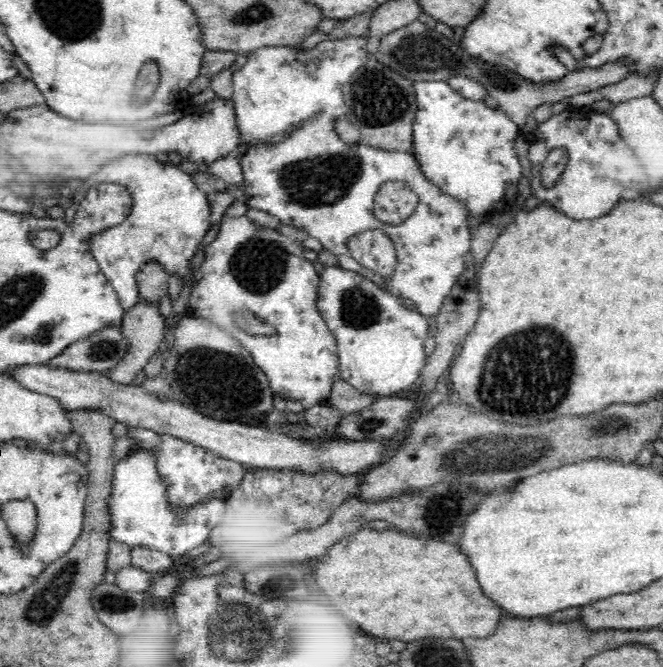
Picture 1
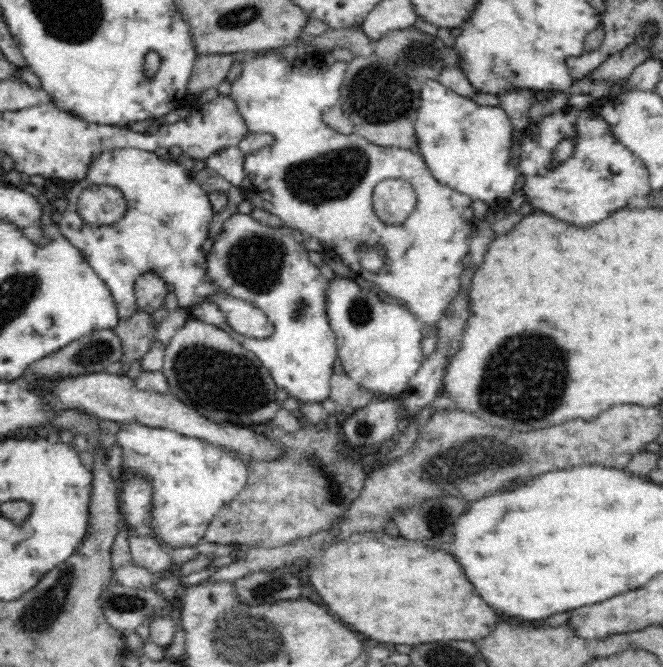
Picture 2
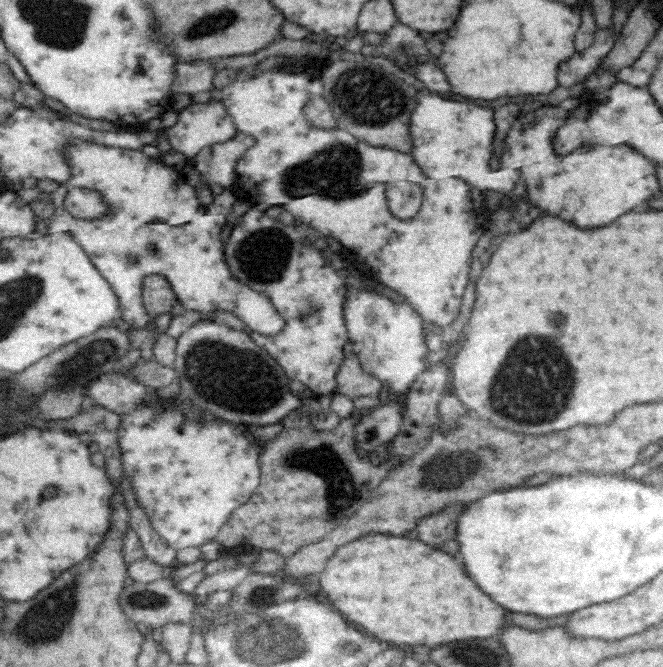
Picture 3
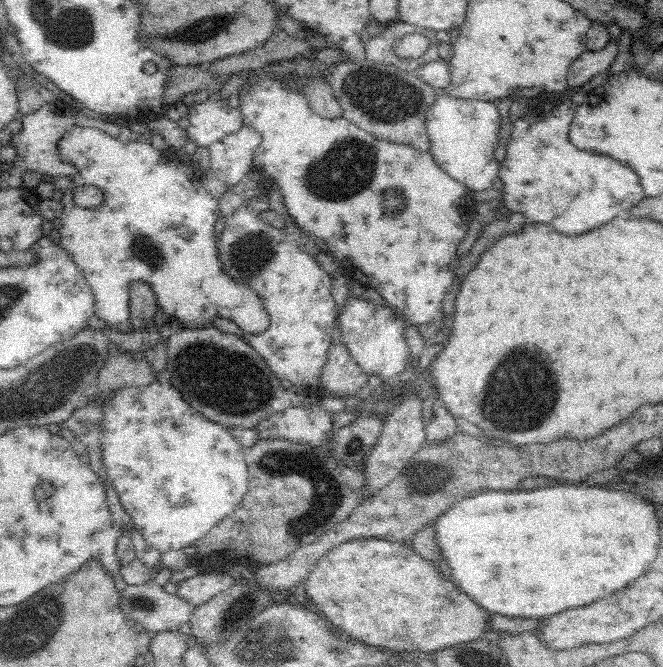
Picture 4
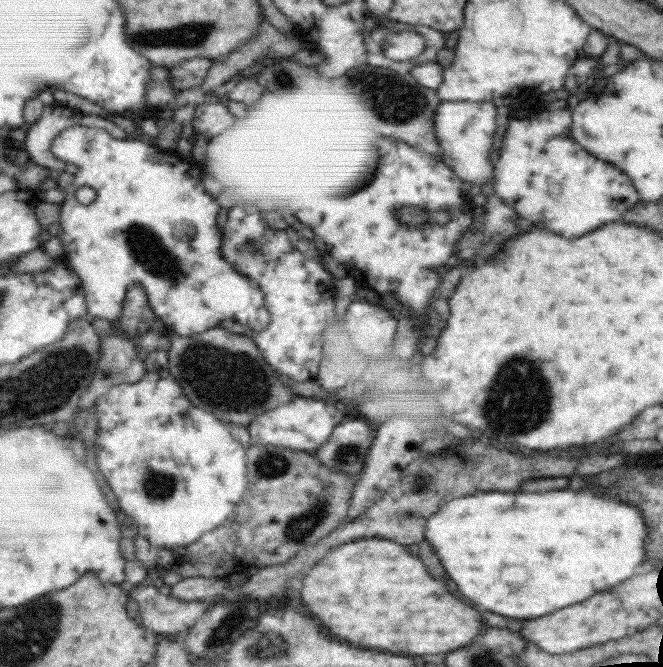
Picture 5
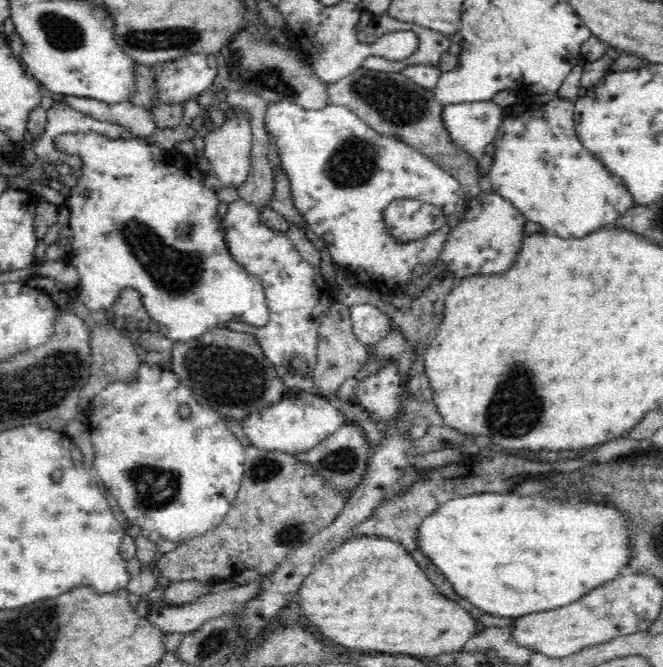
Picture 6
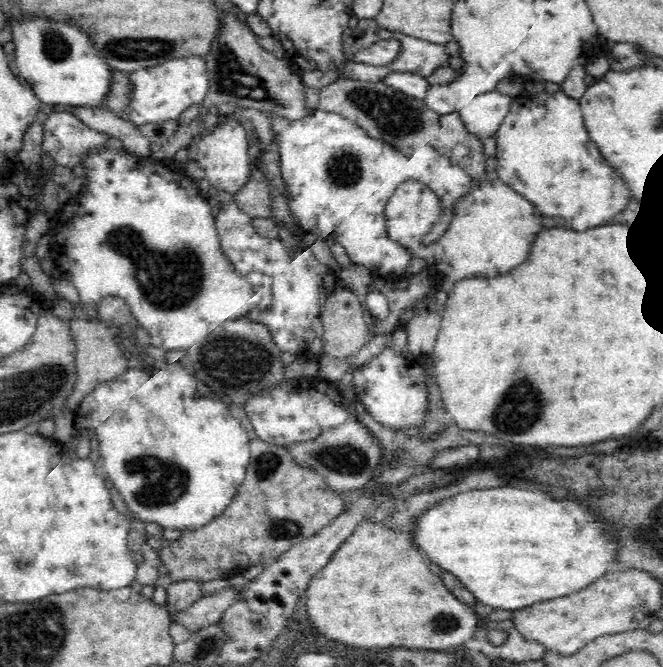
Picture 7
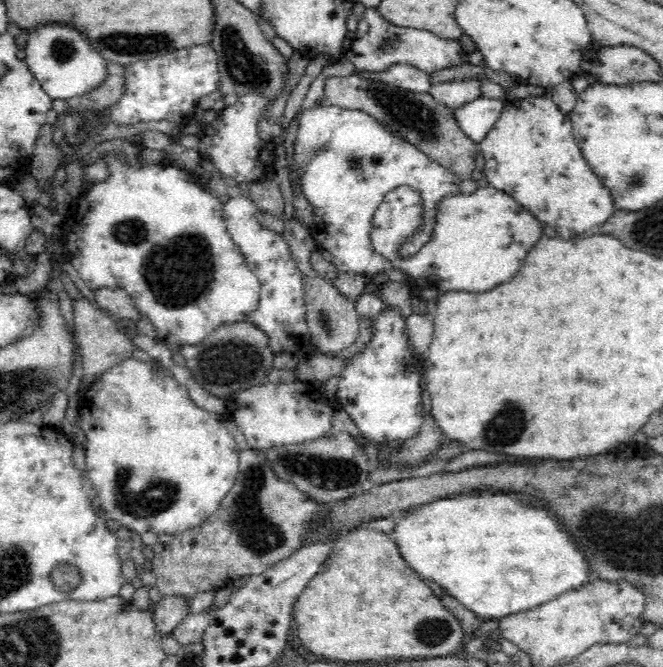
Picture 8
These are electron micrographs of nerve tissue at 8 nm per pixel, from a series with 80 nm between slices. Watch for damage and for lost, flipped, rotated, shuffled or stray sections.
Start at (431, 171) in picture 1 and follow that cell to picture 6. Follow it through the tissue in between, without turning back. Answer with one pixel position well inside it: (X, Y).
(472, 126)

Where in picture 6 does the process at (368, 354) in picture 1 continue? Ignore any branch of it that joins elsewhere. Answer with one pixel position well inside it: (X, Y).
(371, 326)

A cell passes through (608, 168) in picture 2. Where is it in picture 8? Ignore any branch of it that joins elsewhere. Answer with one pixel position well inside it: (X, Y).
(532, 153)

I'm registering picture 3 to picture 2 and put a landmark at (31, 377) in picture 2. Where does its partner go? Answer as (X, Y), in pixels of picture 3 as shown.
(42, 374)

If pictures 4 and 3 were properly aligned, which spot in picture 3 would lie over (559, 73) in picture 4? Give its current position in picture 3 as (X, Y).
(548, 76)

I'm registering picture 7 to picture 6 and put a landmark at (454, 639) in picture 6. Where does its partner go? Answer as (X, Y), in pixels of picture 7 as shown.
(462, 631)

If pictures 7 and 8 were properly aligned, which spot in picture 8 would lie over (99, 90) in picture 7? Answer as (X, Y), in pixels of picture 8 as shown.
(107, 82)

